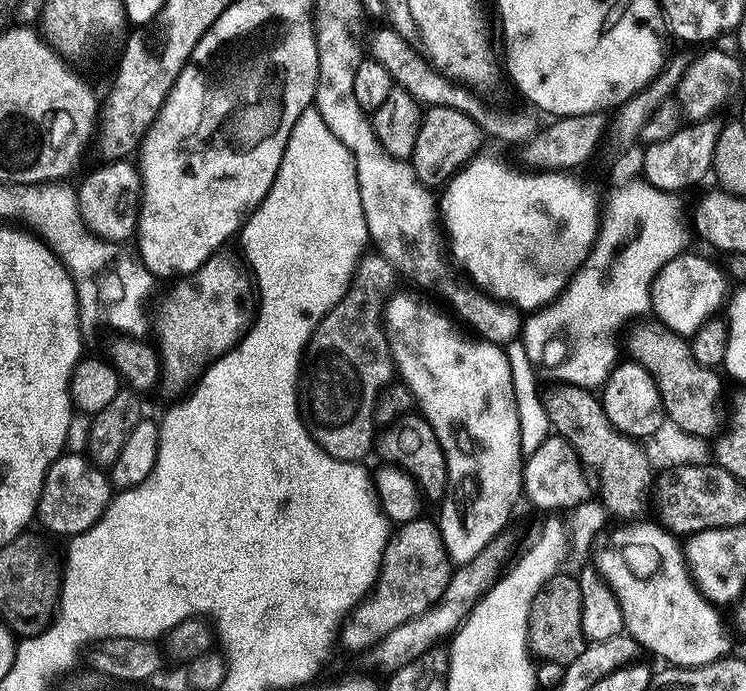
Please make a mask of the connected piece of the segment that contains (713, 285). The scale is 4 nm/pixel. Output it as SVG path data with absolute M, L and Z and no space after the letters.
M681 254L675 256L673 260L667 260L652 279L651 311L656 312L655 317L659 323L679 333L682 337L695 337L698 329L713 319L715 312L712 311L720 303L720 307L725 303L724 280L726 281L726 276L721 269L720 272L704 256Z

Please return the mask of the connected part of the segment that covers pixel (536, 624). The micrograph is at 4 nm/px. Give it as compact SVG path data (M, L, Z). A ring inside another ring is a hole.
M575 575L551 576L538 590L528 615L528 646L533 657L550 664L567 665L586 647L582 630L582 590Z

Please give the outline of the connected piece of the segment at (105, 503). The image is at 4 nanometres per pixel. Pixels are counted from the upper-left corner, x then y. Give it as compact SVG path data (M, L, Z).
M62 454L48 467L36 516L52 532L79 534L93 528L112 502L112 481L91 459L80 454Z

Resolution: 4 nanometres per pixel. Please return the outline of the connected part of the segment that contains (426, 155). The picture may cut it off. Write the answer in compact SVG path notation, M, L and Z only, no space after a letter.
M432 106L423 113L410 161L425 184L443 185L481 151L480 143L483 140L486 140L486 133L474 117L467 116L458 108Z

